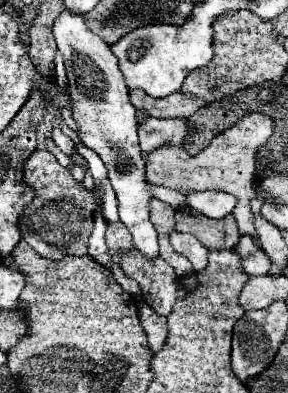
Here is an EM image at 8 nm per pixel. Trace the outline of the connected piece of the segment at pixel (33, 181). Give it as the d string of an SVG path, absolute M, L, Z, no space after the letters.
M35 150L27 158L23 168L23 182L35 190L35 198L23 208L19 216L21 238L29 242L29 246L37 254L49 260L61 260L65 256L85 256L95 210L103 208L101 188L95 184L91 190L87 190L83 182L71 178L69 170L63 168L47 150Z

